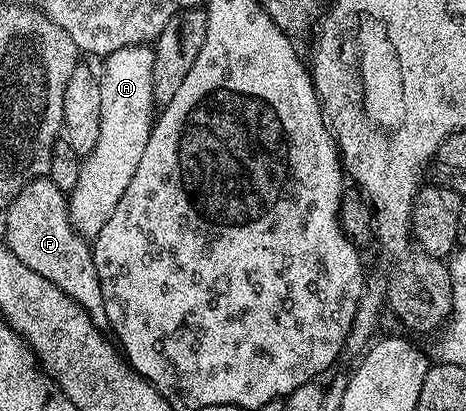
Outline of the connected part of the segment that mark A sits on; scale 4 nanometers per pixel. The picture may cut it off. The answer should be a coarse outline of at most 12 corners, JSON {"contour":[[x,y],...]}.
{"contour":[[153,51],[104,58],[99,143],[68,194],[86,239],[103,231],[155,120]]}

